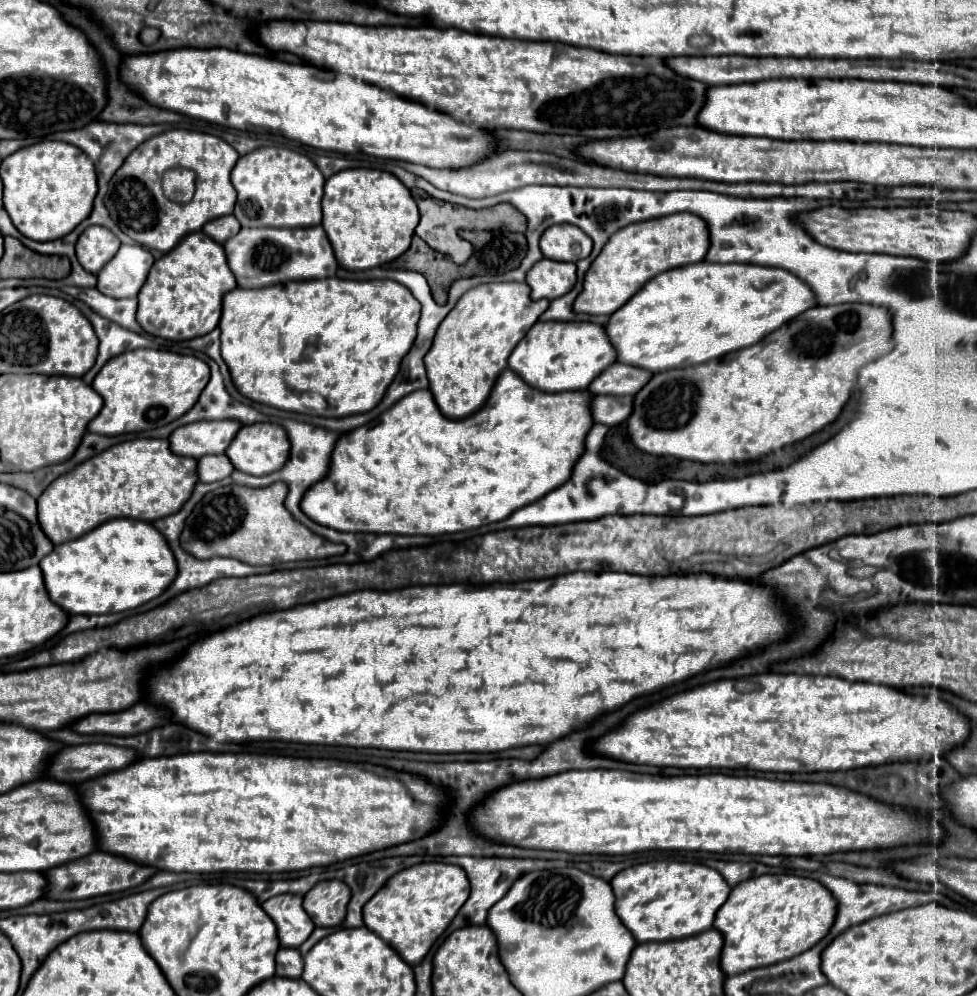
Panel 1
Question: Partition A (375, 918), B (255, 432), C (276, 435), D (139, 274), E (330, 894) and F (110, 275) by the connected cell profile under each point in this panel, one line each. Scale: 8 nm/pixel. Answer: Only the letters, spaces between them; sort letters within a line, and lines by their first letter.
A
B C
D F
E

